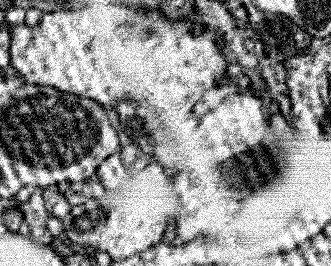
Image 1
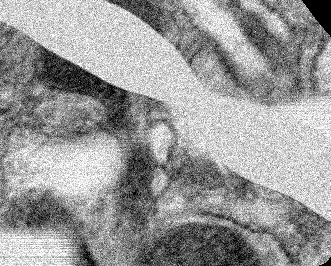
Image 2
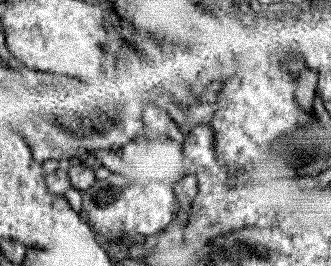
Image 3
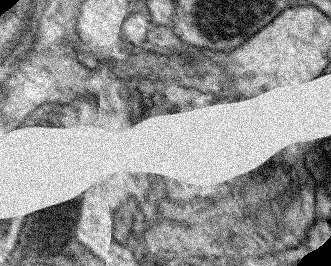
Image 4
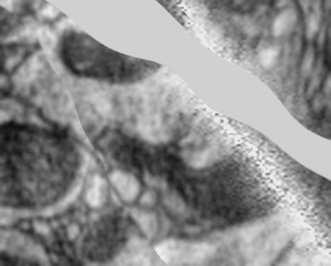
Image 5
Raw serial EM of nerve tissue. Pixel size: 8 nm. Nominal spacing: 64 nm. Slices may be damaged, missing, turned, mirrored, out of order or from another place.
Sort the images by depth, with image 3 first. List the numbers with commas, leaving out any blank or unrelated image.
3, 4, 1, 2, 5

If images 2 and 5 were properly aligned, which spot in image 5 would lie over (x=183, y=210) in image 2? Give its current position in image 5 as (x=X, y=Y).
(x=85, y=199)

